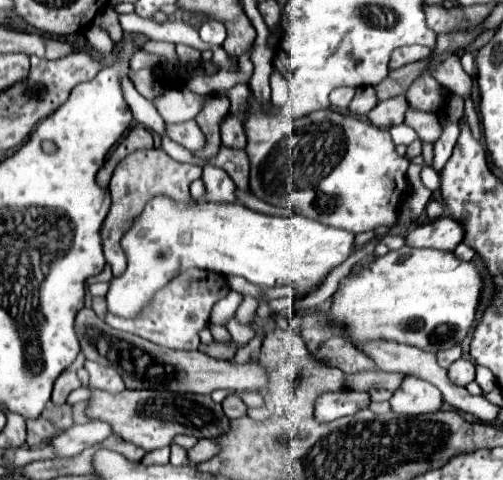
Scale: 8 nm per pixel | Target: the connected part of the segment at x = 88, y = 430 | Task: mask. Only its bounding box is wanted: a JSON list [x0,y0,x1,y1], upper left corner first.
[51,421,113,457]

